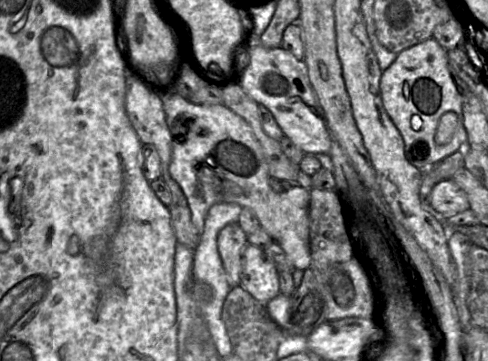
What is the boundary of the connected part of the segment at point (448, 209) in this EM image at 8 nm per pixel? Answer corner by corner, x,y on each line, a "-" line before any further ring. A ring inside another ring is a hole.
444,179
433,187
431,206
444,218
470,209
466,193
452,179

